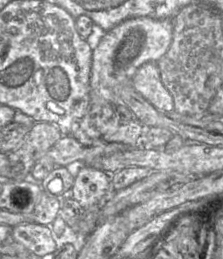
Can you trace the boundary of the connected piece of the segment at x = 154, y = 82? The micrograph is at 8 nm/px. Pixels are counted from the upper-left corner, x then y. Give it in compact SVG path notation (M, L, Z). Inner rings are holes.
M157 62L141 65L132 78L132 85L157 109L174 111L173 98L161 81Z

